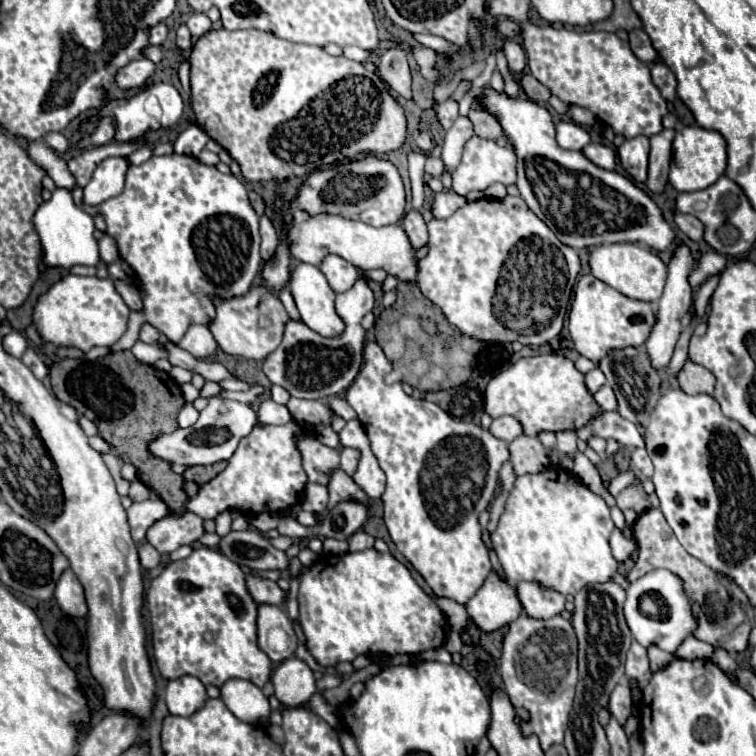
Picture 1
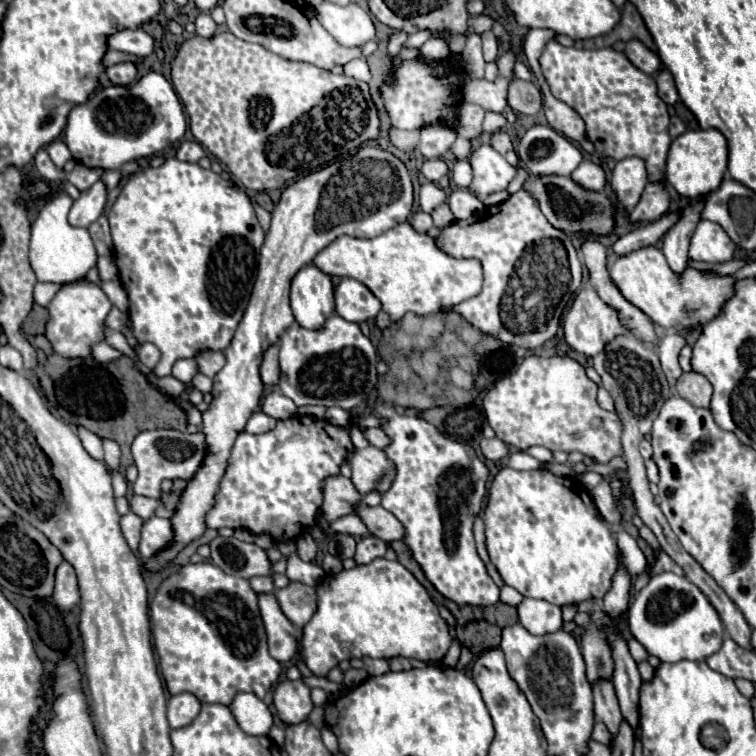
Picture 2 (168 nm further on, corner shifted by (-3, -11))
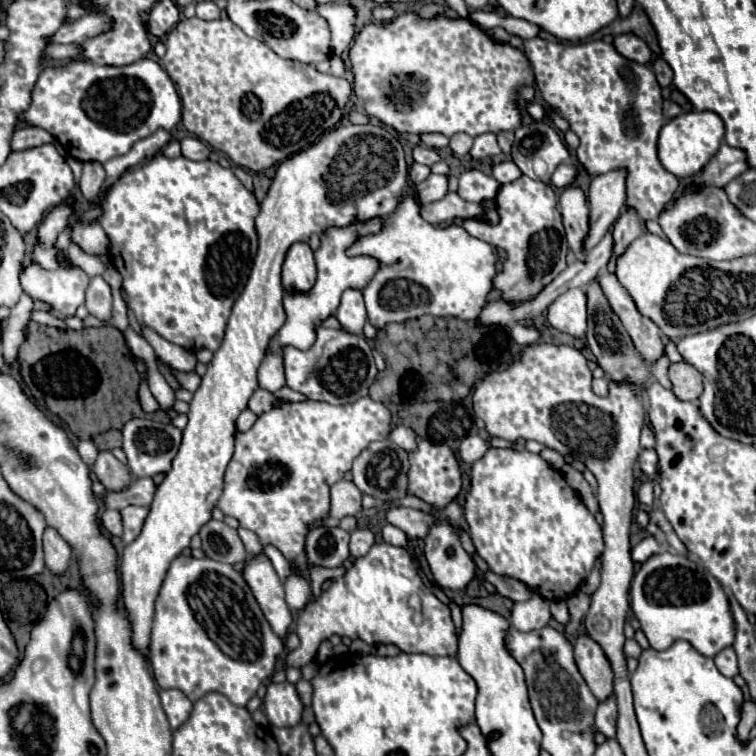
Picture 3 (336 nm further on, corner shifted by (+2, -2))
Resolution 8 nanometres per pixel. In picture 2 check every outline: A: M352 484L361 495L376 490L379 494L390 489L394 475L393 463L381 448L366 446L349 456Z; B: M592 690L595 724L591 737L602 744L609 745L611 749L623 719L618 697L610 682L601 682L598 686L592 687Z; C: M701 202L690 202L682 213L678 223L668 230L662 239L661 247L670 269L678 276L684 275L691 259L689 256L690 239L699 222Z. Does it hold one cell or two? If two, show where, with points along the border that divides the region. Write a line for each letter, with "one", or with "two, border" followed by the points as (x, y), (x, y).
A: one
B: two, border (595, 721), (599, 720), (605, 725), (610, 734), (609, 744)
C: one

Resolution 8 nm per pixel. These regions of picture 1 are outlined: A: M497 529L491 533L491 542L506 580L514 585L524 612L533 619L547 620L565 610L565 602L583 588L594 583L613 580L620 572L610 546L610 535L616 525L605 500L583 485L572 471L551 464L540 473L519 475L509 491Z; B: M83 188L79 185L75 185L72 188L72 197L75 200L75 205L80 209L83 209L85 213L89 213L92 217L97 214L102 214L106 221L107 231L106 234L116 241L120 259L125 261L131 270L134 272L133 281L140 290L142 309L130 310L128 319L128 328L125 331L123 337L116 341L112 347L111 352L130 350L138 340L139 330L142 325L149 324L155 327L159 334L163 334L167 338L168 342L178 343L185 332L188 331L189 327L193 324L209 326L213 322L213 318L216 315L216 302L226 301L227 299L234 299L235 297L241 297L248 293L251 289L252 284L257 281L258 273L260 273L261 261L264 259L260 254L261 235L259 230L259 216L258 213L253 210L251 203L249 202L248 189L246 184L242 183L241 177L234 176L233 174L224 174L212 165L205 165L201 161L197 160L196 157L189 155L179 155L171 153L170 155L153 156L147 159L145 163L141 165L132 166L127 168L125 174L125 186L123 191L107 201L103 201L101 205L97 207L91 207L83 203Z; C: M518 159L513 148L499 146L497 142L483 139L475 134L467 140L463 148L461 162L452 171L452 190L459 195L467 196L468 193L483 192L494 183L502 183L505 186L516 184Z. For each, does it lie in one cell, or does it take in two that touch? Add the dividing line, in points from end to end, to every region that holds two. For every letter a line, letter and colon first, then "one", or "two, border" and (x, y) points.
A: two, border (516, 586), (521, 580), (535, 581), (545, 588), (557, 590), (567, 598)
B: one
C: one

